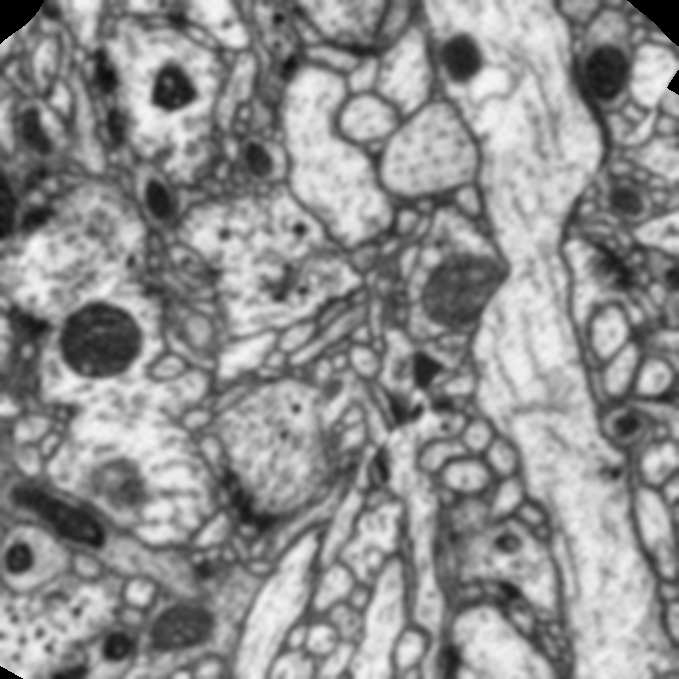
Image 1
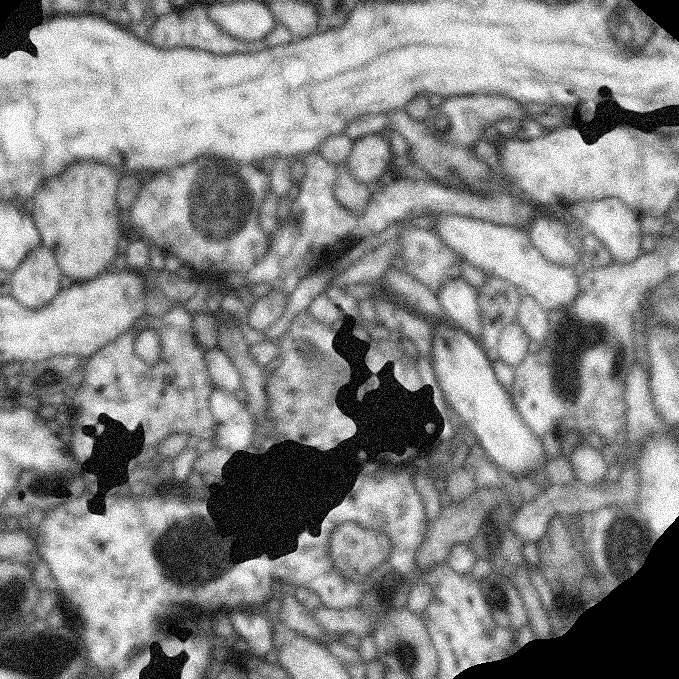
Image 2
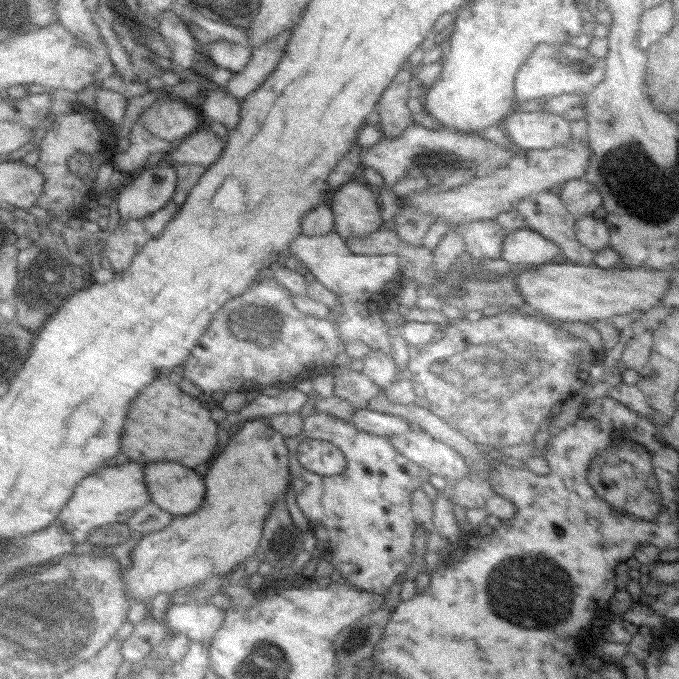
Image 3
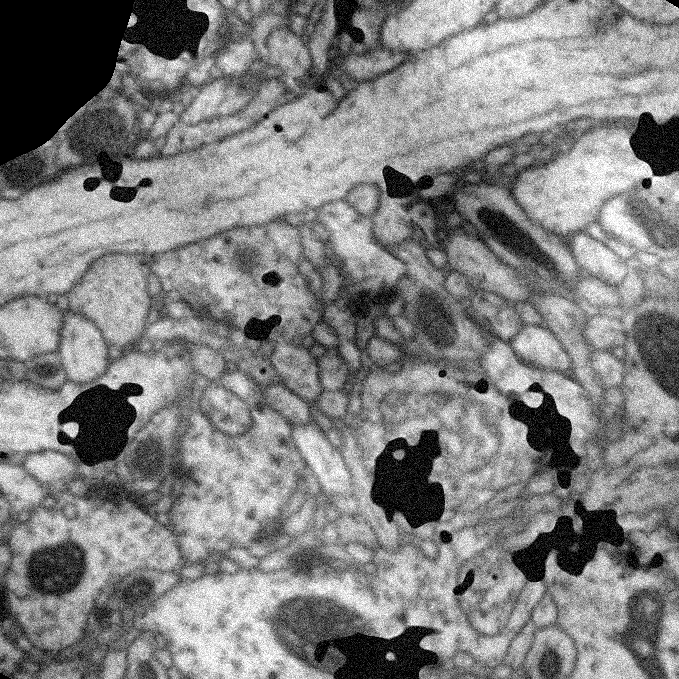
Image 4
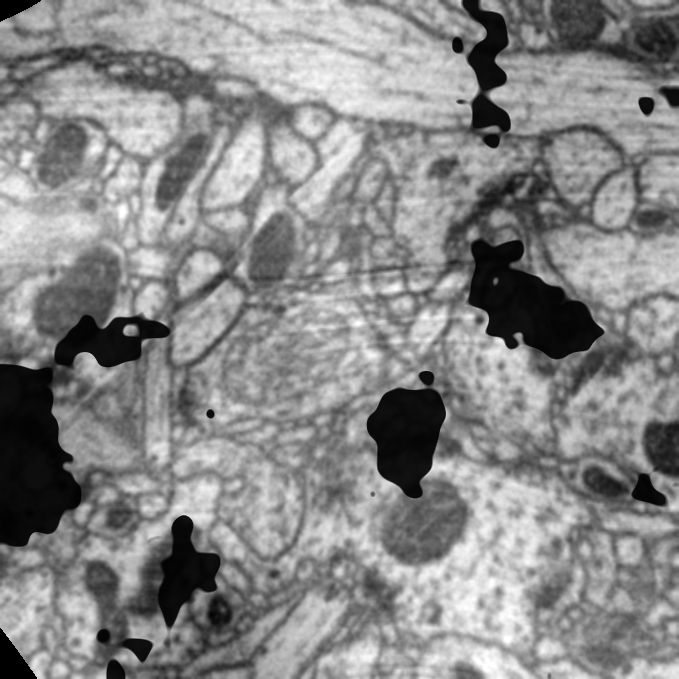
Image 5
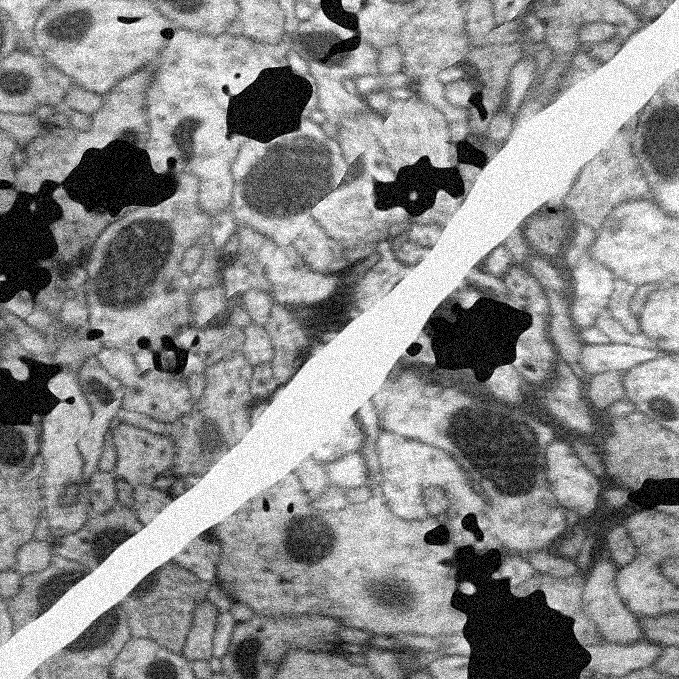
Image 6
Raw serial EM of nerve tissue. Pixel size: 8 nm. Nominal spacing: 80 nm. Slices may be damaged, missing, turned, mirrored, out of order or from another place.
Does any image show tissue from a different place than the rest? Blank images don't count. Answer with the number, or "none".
6

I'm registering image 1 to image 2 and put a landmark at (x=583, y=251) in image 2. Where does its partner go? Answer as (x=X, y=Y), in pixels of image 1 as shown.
(x=409, y=678)

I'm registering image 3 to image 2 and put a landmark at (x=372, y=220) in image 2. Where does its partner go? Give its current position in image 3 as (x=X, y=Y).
(x=407, y=245)

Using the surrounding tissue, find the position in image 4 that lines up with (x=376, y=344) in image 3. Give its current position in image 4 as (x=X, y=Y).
(x=343, y=340)

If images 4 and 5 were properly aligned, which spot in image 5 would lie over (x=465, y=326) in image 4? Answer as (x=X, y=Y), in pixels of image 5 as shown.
(x=242, y=269)

